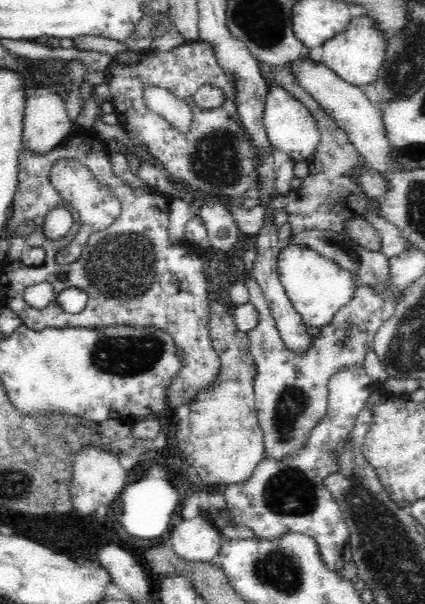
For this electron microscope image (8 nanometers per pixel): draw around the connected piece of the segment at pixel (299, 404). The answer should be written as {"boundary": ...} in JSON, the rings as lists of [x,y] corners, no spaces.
{"boundary":[[[251,274],[243,281],[250,294],[249,302],[256,305],[258,314],[257,326],[246,332],[249,352],[257,367],[254,377],[255,408],[264,433],[265,457],[279,461],[298,452],[306,444],[313,428],[327,415],[331,376],[343,366],[363,364],[367,350],[372,348],[375,332],[393,316],[396,304],[390,298],[389,291],[357,287],[353,298],[335,313],[331,322],[318,328],[317,335],[312,336],[311,348],[304,355],[297,355],[282,342],[260,284]]]}

